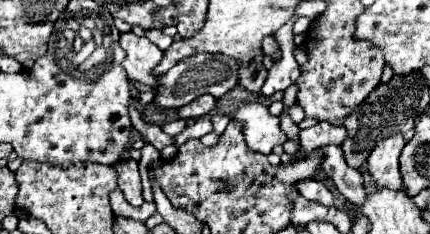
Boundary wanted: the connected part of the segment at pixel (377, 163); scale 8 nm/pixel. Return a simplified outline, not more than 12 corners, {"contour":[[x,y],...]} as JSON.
{"contour":[[406,138],[382,140],[368,156],[378,188],[398,190],[398,158]]}

